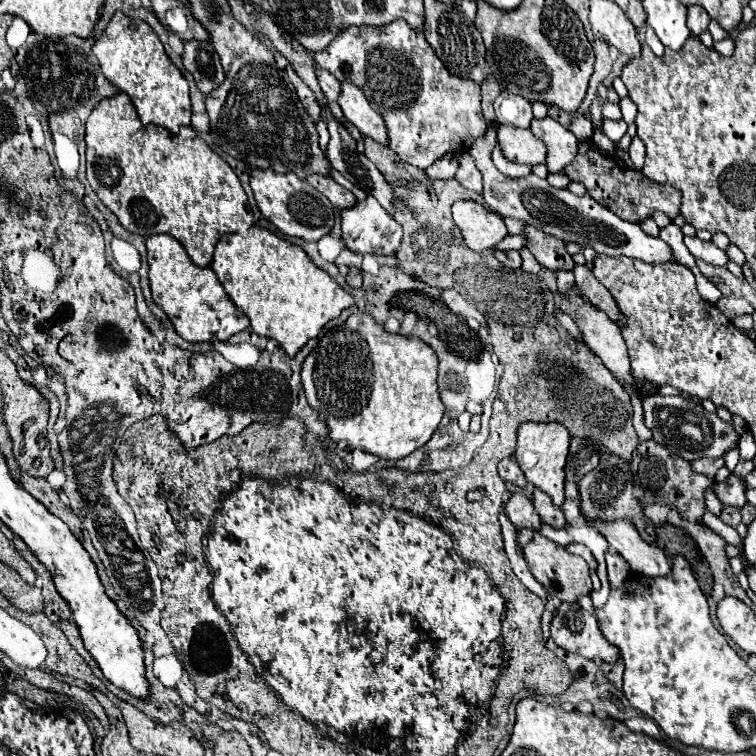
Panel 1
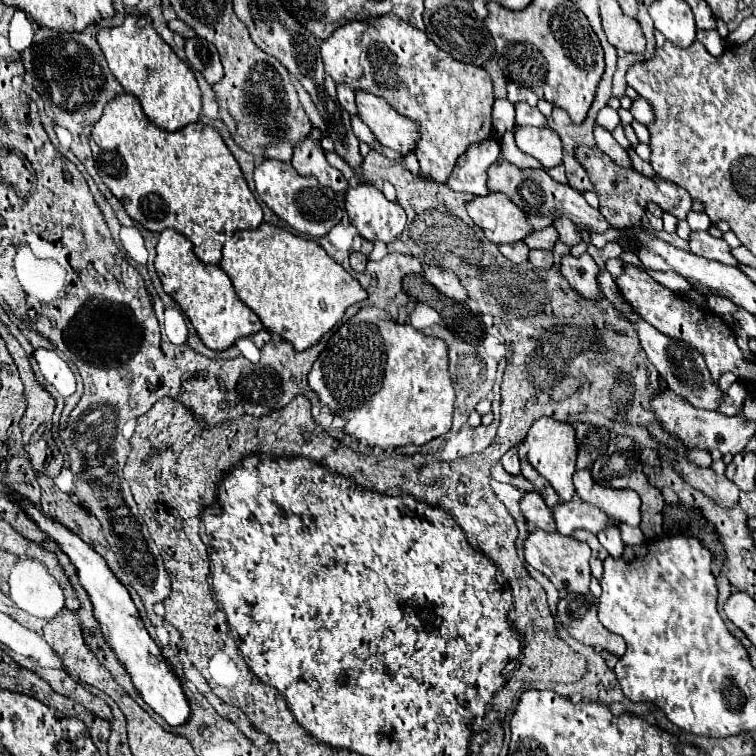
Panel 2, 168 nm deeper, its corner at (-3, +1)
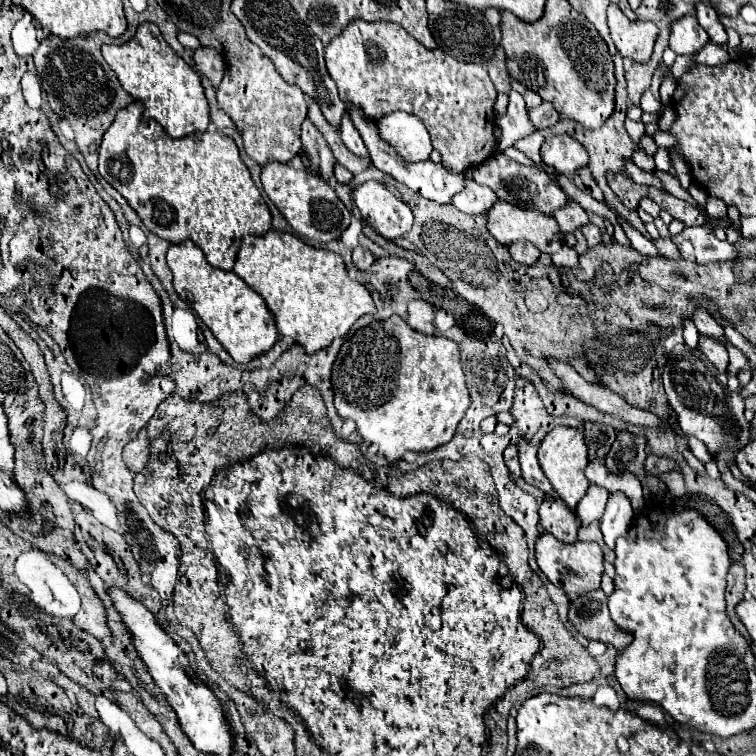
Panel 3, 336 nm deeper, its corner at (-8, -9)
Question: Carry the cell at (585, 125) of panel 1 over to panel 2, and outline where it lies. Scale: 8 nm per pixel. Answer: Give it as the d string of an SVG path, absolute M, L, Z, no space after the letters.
M605 106L605 108L597 114L597 124L603 126L603 128L607 128L607 130L613 130L615 126L619 126L619 114L617 114L617 110Z

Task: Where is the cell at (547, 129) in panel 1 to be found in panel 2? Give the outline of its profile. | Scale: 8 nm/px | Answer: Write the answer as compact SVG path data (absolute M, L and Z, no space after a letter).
M519 102L515 106L515 124L517 126L547 126L547 118L537 110L537 108L531 108L529 104L525 102Z

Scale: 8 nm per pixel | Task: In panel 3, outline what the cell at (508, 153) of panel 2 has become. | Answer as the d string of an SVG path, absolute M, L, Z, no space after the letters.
M534 132L532 136L526 136L524 140L518 140L516 144L514 144L514 148L518 148L520 152L524 152L530 160L534 160L534 162L542 162L542 158L540 158L540 146L542 146L542 142L544 142L544 136L540 134L540 132Z

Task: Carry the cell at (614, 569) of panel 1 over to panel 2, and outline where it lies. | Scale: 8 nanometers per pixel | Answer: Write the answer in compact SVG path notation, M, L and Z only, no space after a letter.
M609 520L609 528L605 532L599 532L599 542L601 546L609 552L611 558L621 558L623 556L623 550L625 550L625 544L621 542L621 536L617 532L617 520Z

